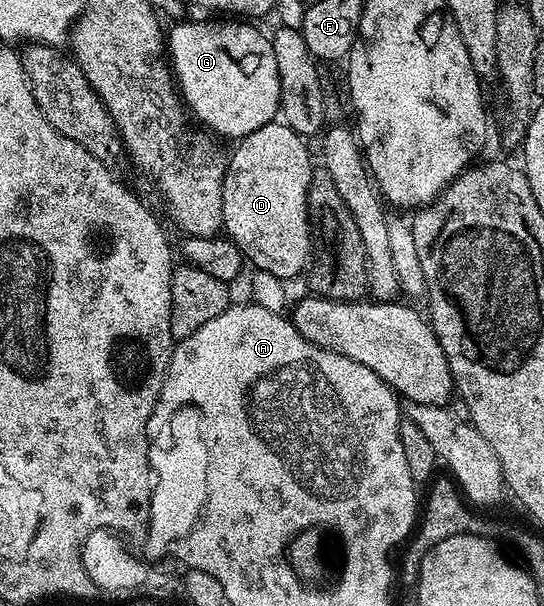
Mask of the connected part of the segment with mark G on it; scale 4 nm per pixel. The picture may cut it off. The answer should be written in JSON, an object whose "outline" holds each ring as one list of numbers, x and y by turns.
{"outline":[[176,22,171,29,166,32,166,56,170,61,172,75,176,81,176,87,191,115,207,131,215,134,217,137,223,138,225,141,239,142,248,136,254,130,258,130,262,126,273,123,277,119,280,111,280,83,278,82,278,62,274,62,274,50,272,49,271,39,267,35,263,36,258,29,255,28,255,23,252,22,232,22,236,24,180,24,184,22]]}

